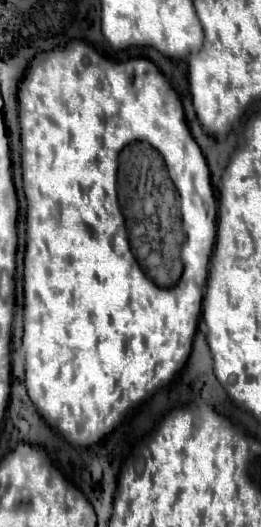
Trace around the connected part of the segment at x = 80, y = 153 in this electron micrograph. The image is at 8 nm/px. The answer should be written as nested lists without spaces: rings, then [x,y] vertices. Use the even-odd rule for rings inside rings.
[[[70,42],[66,48],[56,48],[48,54],[40,54],[36,62],[32,62],[28,74],[24,76],[24,82],[18,90],[18,106],[20,106],[20,132],[22,132],[22,180],[24,180],[24,194],[28,200],[28,214],[26,214],[26,254],[24,254],[24,352],[26,352],[26,388],[32,404],[38,408],[40,416],[56,428],[66,442],[72,446],[92,446],[106,434],[110,434],[122,420],[122,416],[128,412],[130,406],[138,404],[142,398],[154,394],[156,390],[164,388],[172,382],[172,378],[184,368],[188,360],[194,337],[197,333],[198,316],[202,310],[202,296],[204,286],[208,280],[208,264],[210,256],[214,252],[217,233],[217,199],[214,196],[212,184],[210,184],[210,168],[206,164],[206,158],[192,138],[186,122],[184,122],[184,110],[176,96],[176,92],[170,88],[168,80],[162,76],[162,72],[146,58],[136,58],[124,64],[116,64],[100,56],[90,44],[86,42]],[[130,142],[148,142],[154,146],[166,164],[166,170],[170,174],[170,180],[174,182],[178,196],[180,196],[180,214],[184,222],[184,230],[188,234],[188,240],[182,248],[182,260],[184,260],[184,274],[174,286],[174,290],[158,288],[150,278],[144,276],[140,270],[136,258],[131,252],[124,226],[124,216],[118,206],[116,198],[116,170],[118,170],[118,154],[124,146]]]

